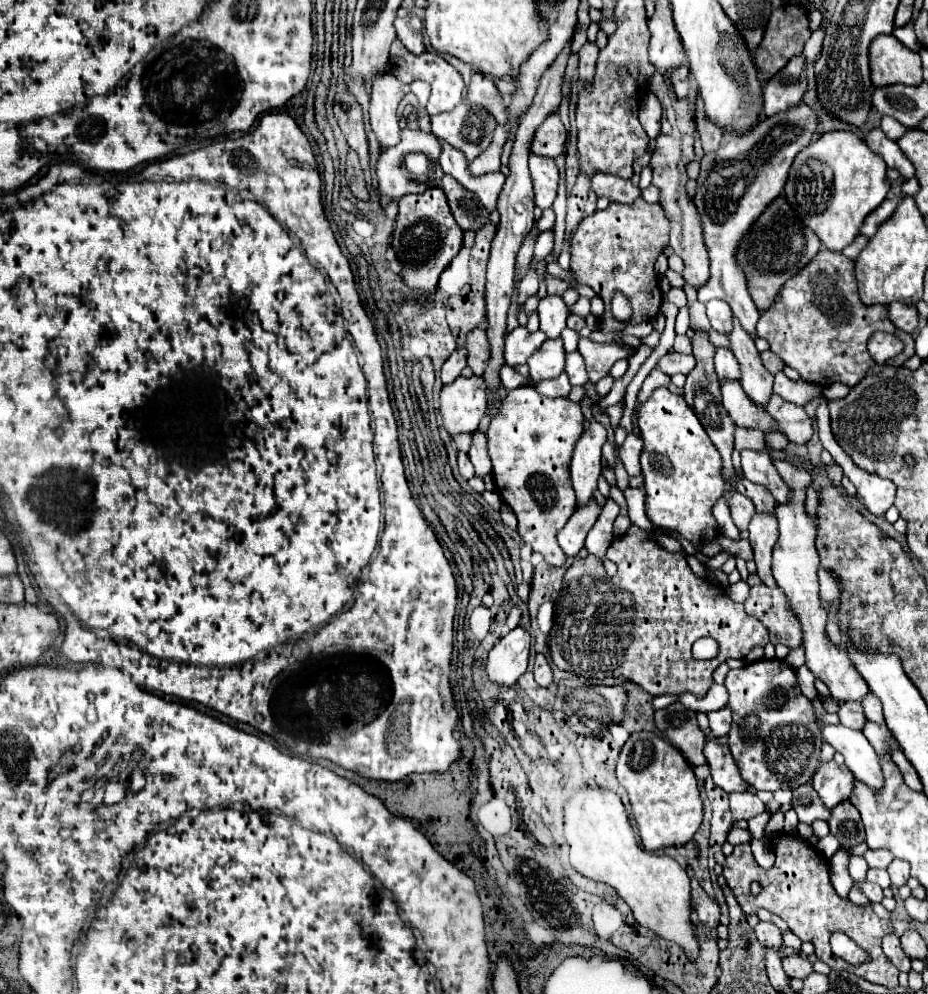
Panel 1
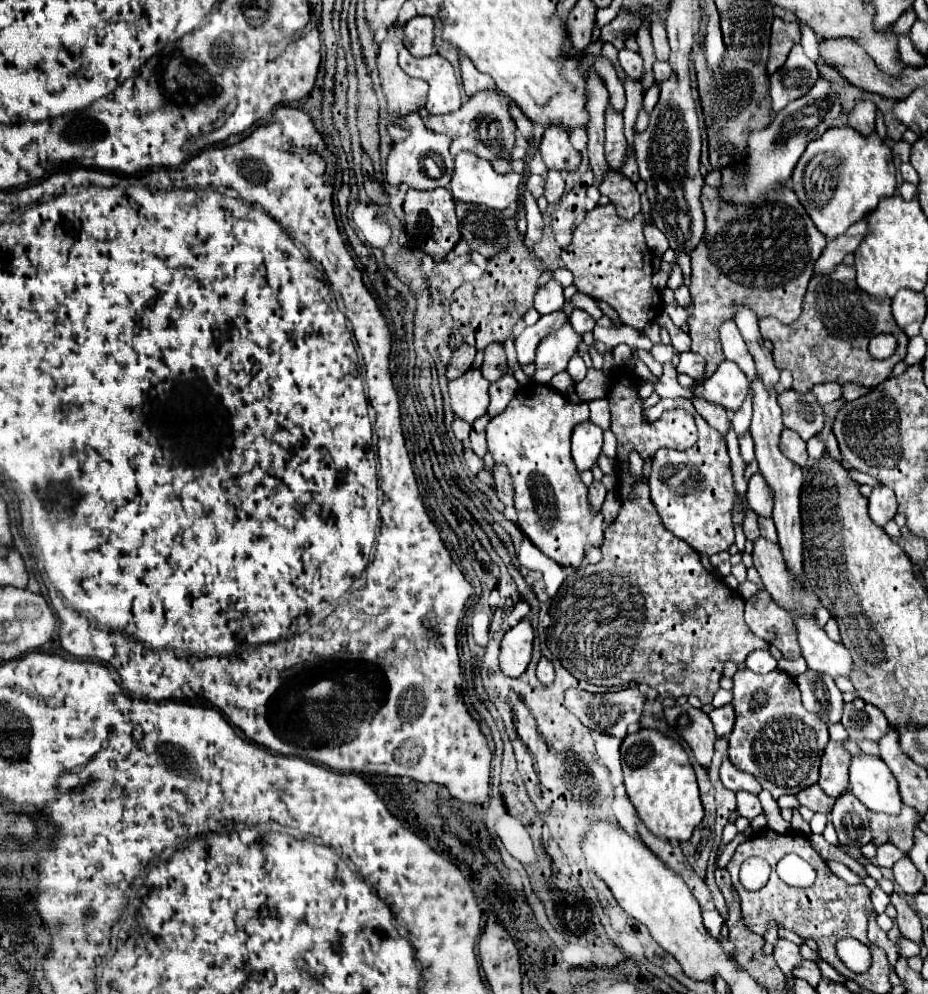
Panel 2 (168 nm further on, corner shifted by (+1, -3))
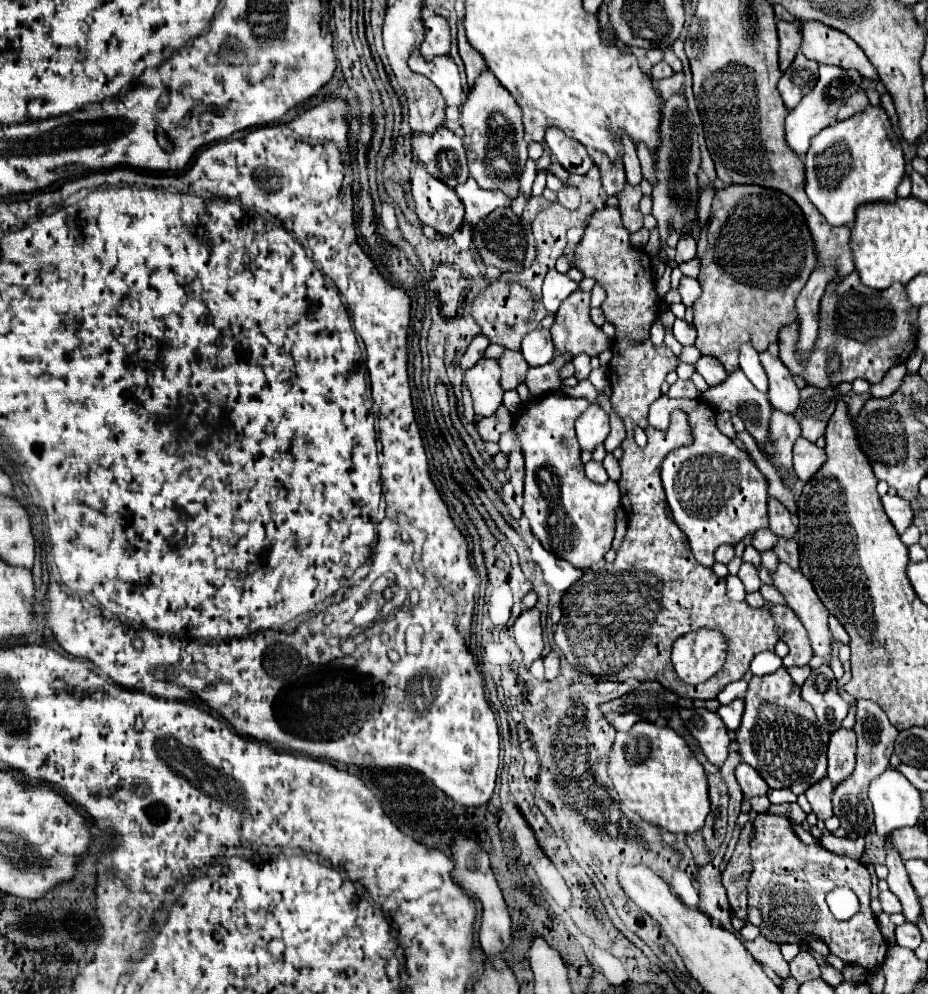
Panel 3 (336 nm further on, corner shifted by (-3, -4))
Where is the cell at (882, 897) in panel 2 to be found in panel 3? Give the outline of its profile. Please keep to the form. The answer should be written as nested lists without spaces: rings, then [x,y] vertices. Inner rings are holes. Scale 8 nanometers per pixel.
[[[889,890],[879,892],[879,900],[883,906],[883,912],[901,912],[901,904],[893,892],[889,892]]]

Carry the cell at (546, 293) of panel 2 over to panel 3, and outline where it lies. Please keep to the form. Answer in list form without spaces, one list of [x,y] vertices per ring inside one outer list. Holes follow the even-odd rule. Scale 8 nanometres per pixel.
[[[553,268],[545,276],[545,282],[543,282],[543,304],[545,304],[547,312],[555,314],[559,304],[575,290],[577,290],[577,284],[567,274],[561,274]]]

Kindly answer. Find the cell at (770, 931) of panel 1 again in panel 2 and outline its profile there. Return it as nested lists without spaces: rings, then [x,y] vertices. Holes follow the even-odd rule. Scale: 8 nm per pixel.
[[[779,939],[779,943],[773,949],[773,957],[785,975],[791,975],[793,969],[799,967],[799,963],[803,961],[799,945],[795,945],[787,939]]]

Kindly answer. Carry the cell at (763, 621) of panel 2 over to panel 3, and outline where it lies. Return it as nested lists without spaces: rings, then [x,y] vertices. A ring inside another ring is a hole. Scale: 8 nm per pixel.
[[[771,604],[771,618],[775,622],[777,636],[789,646],[789,654],[783,658],[783,666],[805,666],[813,658],[813,650],[807,638],[807,632],[795,612],[789,606]]]

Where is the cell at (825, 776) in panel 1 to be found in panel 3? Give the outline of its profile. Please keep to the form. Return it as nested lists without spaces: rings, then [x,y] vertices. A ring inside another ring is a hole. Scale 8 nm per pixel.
[[[839,728],[837,732],[831,734],[829,750],[829,768],[827,768],[827,778],[837,786],[843,780],[847,780],[855,768],[857,756],[855,756],[855,734],[853,730],[843,730]]]

